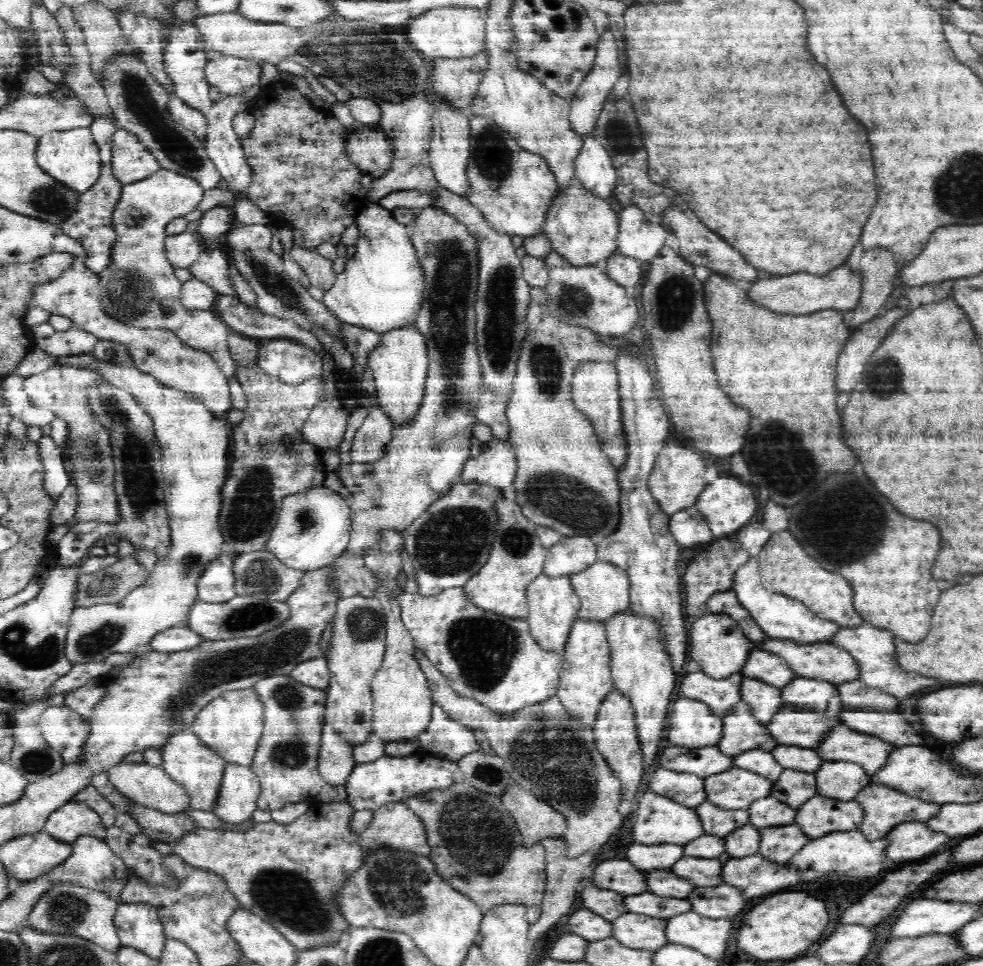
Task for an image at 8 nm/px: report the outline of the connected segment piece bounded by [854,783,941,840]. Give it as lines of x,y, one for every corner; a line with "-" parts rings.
870,783
867,788
860,790
854,799
866,808
864,820
858,829
871,840
884,839
890,830
903,822
928,821
939,813
941,807
940,803
928,802
909,795
905,791
896,790
895,787
878,785
878,783

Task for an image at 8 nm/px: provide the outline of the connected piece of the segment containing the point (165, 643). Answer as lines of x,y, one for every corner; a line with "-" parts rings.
183,625
172,626
172,629
158,634
148,645
152,651
180,652
195,648
205,641
202,635
197,634
190,627

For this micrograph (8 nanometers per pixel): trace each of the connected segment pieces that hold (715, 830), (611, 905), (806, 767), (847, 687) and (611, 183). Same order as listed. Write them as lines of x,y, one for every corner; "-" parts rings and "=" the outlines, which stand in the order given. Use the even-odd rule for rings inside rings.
708,800
699,804
695,809
703,821
704,835
716,835
725,838
731,832
749,823
750,810
728,809
716,806
=
587,884
580,892
582,908
594,911
604,919
613,921
626,912
624,895
602,889
594,884
=
778,745
771,754
775,762
785,769
816,772
823,765
823,758
814,748
804,748
794,745
=
858,679
836,686
839,688
843,709
896,712
898,708
899,699
894,695
866,686
=
585,136
579,156
575,158
576,179
592,195
610,199
616,188
618,173
607,151
596,138

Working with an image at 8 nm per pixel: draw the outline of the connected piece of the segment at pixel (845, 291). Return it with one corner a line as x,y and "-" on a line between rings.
846,263
823,275
800,272
764,278
748,284
748,294
760,307
765,306
778,313
793,315
810,314
826,309
852,310
859,305
860,294
863,292
862,272
859,268
850,268

